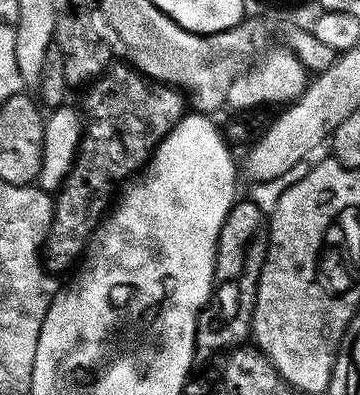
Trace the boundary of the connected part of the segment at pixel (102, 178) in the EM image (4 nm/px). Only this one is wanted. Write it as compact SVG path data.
M112 64L99 78L85 87L83 94L86 95L82 98L83 107L81 106L84 111L82 143L78 145L78 154L74 158L70 175L54 198L54 219L44 247L44 265L47 271L66 270L74 261L77 263L83 257L90 239L94 237L94 231L98 229L98 223L109 211L112 199L119 193L120 187L141 171L154 155L154 149L160 144L160 140L164 140L164 136L168 136L168 132L172 132L182 115L187 113L188 102L187 99L186 102L182 99L185 98L183 91L168 86L165 82L151 82L146 75L129 64L118 65Z

